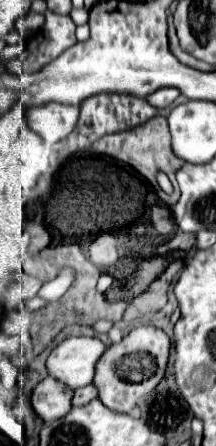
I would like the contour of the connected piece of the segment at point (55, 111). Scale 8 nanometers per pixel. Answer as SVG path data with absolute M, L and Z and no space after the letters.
M49 102L27 110L31 130L35 130L45 142L59 142L73 132L79 120L79 106Z

